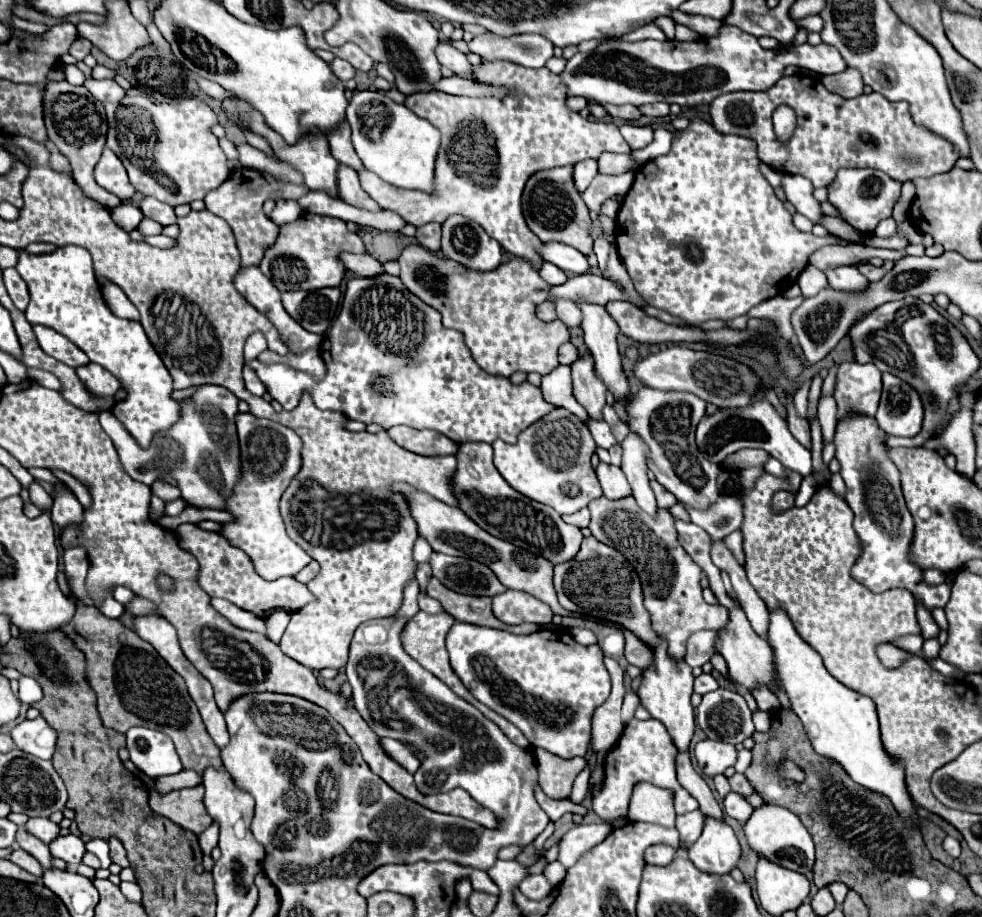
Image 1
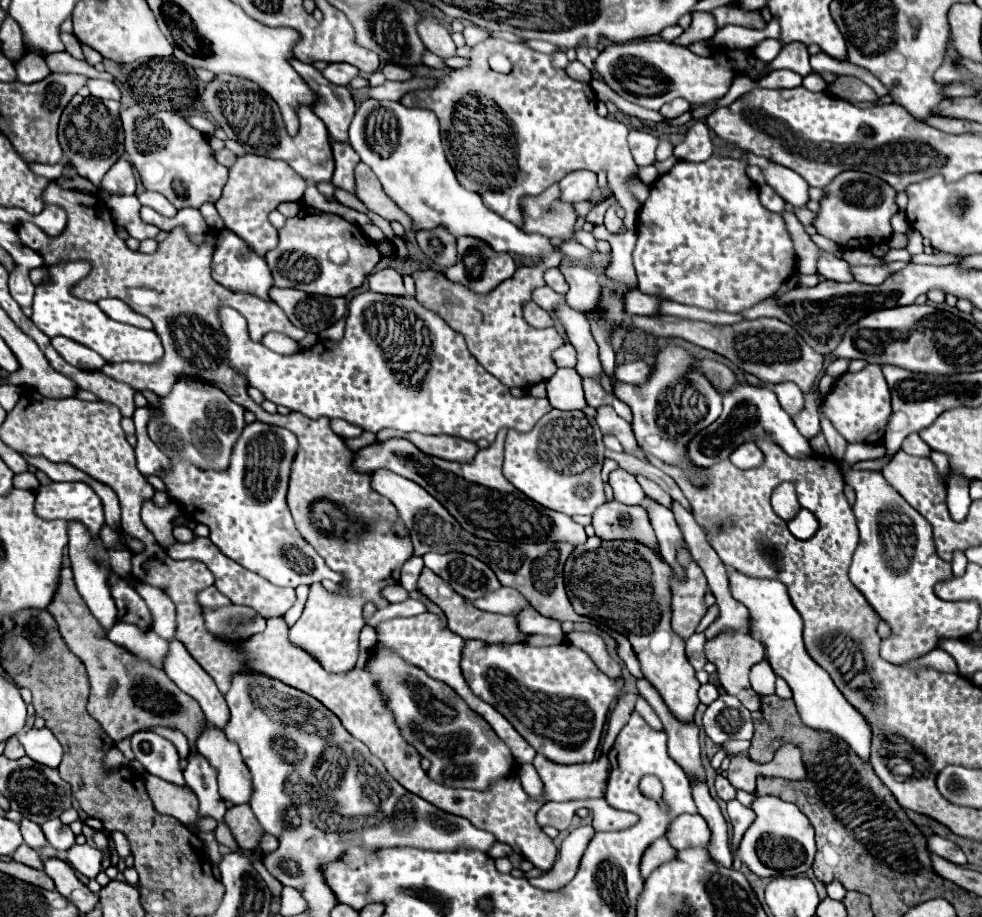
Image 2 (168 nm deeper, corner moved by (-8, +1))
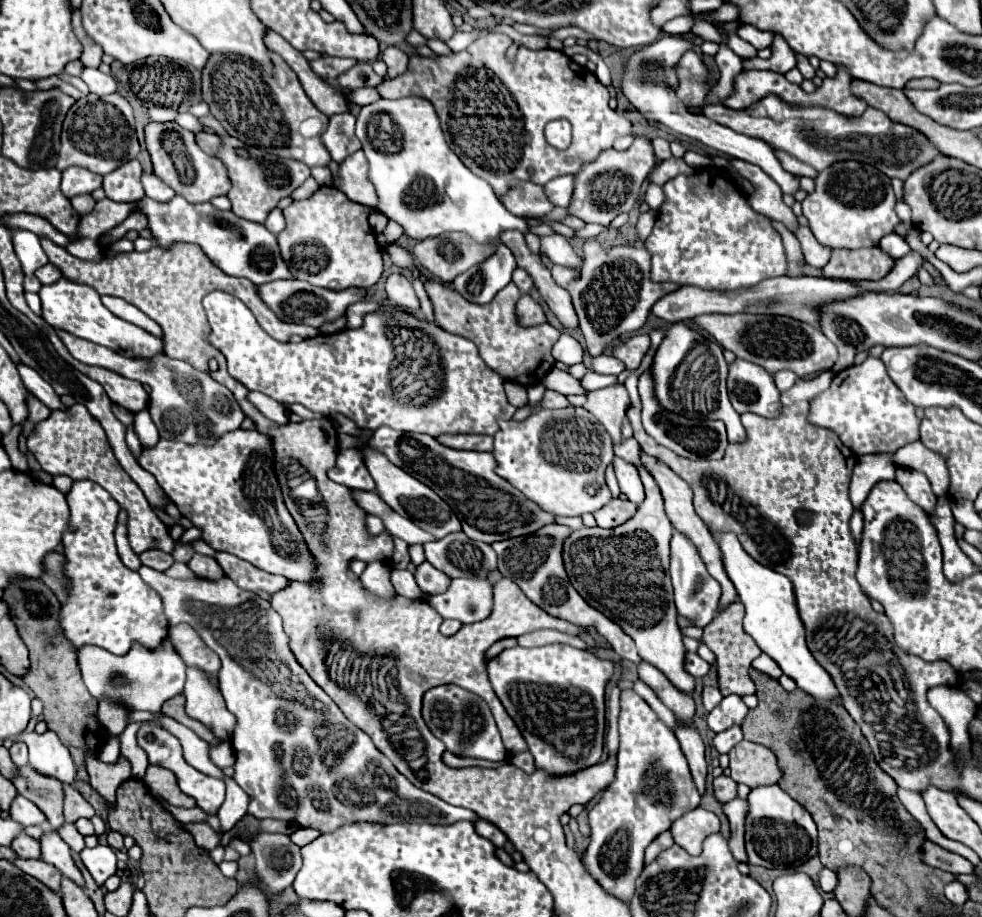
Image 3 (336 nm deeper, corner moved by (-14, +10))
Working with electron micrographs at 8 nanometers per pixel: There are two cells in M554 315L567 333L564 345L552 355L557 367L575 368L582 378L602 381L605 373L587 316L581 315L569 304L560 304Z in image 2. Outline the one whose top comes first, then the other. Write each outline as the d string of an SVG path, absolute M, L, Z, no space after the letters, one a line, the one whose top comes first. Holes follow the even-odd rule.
M560 304L554 315L566 330L566 341L576 349L576 372L582 378L602 381L605 373L600 362L598 343L592 336L591 323L587 316L581 315L579 311L569 307L569 304Z
M565 341L562 347L554 351L552 355L557 367L559 368L575 368L577 364L577 352L571 343Z

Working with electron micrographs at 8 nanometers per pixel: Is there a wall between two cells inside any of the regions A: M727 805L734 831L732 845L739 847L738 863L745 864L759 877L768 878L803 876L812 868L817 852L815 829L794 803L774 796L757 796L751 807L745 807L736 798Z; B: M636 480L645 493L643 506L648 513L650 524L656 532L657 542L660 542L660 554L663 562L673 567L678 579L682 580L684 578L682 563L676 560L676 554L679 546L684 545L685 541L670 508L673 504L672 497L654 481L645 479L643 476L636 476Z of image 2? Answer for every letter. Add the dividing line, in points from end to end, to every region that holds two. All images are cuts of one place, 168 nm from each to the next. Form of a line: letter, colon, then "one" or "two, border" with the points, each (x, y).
A: two, border (751, 807), (755, 817), (741, 836), (738, 846)
B: two, border (645, 496), (647, 495), (661, 505), (669, 507)

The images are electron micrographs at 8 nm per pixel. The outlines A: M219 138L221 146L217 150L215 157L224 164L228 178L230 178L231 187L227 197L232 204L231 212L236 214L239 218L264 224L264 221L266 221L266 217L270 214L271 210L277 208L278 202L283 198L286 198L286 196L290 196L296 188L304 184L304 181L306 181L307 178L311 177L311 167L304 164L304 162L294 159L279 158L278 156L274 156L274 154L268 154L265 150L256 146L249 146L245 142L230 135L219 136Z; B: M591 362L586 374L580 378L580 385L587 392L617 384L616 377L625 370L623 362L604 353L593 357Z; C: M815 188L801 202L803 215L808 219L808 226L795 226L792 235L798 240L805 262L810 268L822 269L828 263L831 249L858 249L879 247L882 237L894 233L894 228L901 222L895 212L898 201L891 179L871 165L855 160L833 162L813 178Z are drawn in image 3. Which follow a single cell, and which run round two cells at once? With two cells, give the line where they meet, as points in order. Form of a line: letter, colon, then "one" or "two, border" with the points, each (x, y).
A: one
B: two, border (588, 369), (597, 373), (616, 376)
C: two, border (809, 226), (809, 230), (815, 238), (823, 245), (831, 248)

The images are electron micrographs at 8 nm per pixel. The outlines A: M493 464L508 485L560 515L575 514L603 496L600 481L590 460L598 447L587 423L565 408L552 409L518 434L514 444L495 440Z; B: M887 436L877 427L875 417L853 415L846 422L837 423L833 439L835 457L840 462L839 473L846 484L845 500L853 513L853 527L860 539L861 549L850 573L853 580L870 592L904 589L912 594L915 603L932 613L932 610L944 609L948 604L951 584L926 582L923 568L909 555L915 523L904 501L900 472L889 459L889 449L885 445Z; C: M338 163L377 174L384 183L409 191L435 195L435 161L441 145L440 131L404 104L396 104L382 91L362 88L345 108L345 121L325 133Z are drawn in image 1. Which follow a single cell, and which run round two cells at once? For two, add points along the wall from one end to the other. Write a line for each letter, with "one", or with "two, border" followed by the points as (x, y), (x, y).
A: one
B: one
C: two, border (345, 121), (350, 131), (351, 146), (364, 168)

